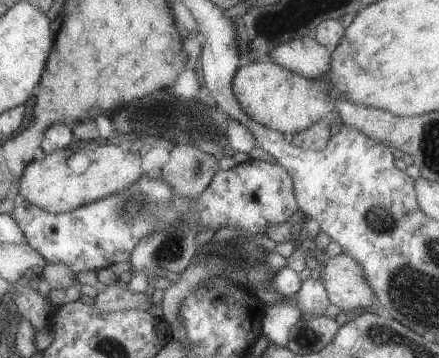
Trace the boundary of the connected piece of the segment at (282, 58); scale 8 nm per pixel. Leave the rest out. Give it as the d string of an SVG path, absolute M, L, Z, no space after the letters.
M310 37L278 44L268 52L271 61L308 80L320 80L332 70L330 54L331 50Z

